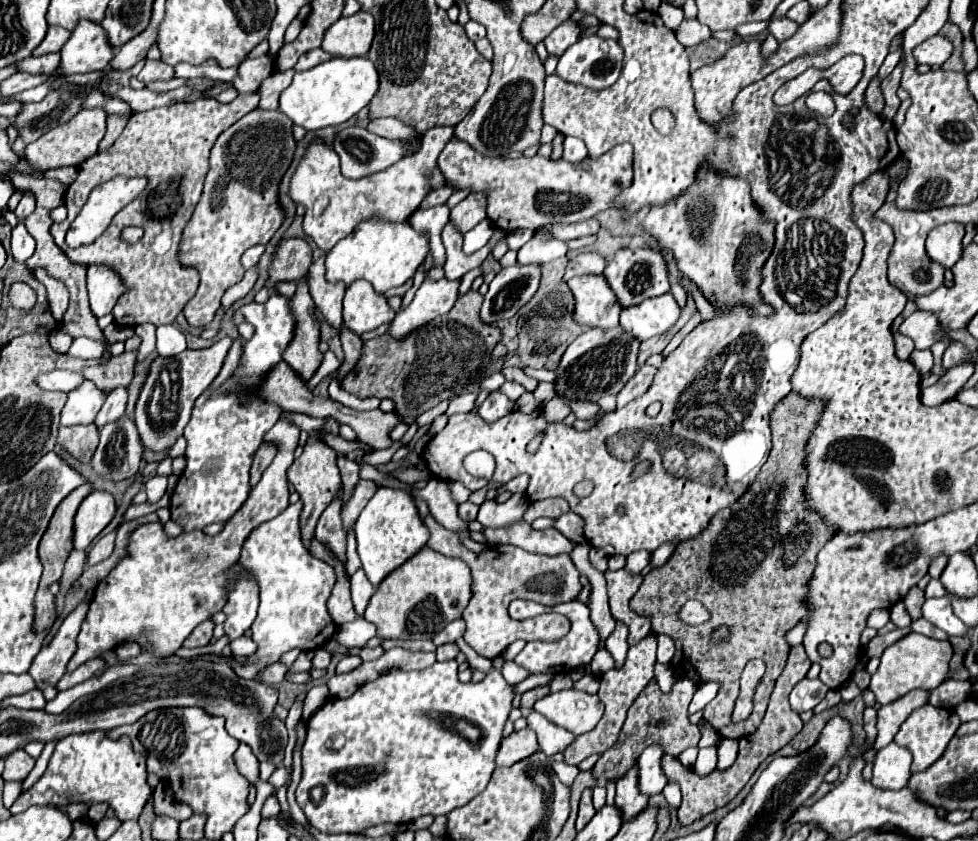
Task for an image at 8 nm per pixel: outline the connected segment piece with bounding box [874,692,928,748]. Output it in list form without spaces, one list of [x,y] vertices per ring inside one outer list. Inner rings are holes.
[[[910,692],[906,700],[898,700],[898,704],[886,704],[878,710],[878,738],[874,748],[884,748],[890,744],[902,724],[910,716],[912,710],[920,708],[926,702],[928,692]]]

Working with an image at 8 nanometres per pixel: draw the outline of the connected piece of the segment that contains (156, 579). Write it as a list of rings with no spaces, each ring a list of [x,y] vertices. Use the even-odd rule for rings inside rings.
[[[278,420],[266,434],[264,434],[264,442],[270,442],[278,448],[274,460],[270,462],[270,466],[262,472],[262,480],[256,484],[256,488],[250,492],[246,504],[242,504],[242,508],[226,522],[226,526],[222,528],[220,534],[216,536],[206,536],[202,530],[192,530],[192,532],[184,532],[176,538],[168,538],[164,534],[164,524],[154,522],[154,524],[146,524],[140,526],[138,530],[132,532],[130,536],[130,546],[128,546],[128,556],[122,558],[118,562],[118,566],[96,586],[94,590],[94,598],[88,610],[86,620],[82,622],[82,630],[78,634],[78,650],[72,656],[72,660],[68,662],[68,670],[66,672],[74,672],[80,664],[84,664],[90,658],[98,658],[102,652],[110,650],[110,648],[118,648],[118,644],[128,638],[138,638],[138,636],[146,636],[152,644],[152,652],[156,656],[170,656],[174,654],[174,650],[178,650],[182,646],[182,642],[190,636],[190,632],[204,620],[210,620],[216,612],[220,612],[228,600],[228,588],[230,582],[234,580],[234,572],[232,566],[236,564],[242,544],[244,540],[252,534],[254,528],[258,528],[260,524],[272,520],[274,516],[278,516],[286,506],[288,506],[288,480],[286,480],[286,470],[288,466],[294,462],[294,450],[298,446],[298,436],[300,436],[300,428],[288,420]]]

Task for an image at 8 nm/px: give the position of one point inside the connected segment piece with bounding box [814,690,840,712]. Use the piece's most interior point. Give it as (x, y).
(832, 698)

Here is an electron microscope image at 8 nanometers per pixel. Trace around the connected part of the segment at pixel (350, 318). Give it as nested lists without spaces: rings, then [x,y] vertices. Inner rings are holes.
[[[356,280],[346,288],[342,318],[344,324],[360,336],[384,322],[390,322],[394,318],[394,310],[366,280]]]

